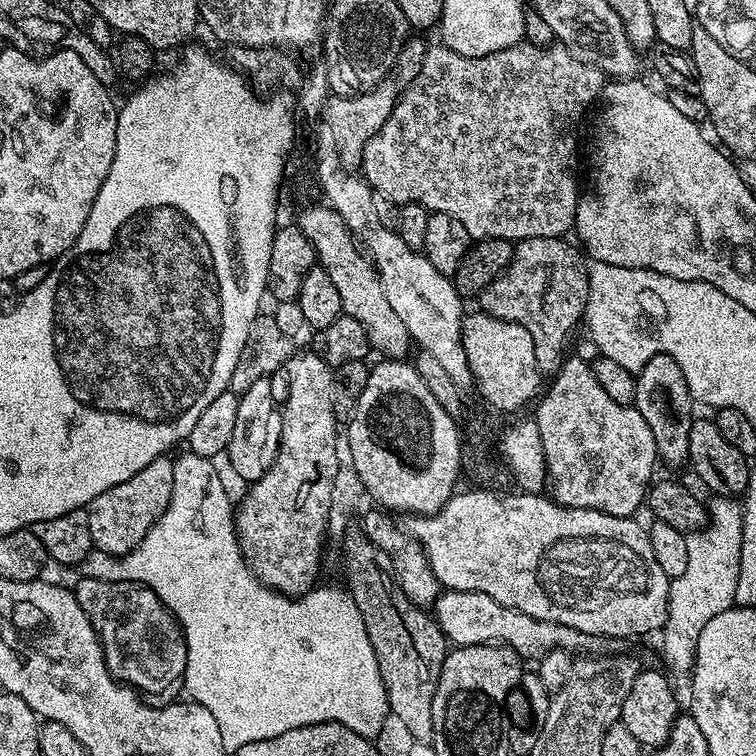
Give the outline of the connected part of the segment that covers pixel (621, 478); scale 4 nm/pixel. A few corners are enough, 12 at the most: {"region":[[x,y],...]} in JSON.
{"region":[[561,363],[534,413],[554,499],[635,517],[658,465],[635,406]]}

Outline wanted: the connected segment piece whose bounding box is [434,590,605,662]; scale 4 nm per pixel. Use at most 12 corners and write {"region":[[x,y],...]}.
{"region":[[441,591],[453,645],[505,644],[525,662],[555,648],[605,651],[601,637],[530,618],[481,592]]}

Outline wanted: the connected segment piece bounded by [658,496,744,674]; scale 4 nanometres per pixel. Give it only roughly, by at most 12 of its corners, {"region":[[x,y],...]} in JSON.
{"region":[[717,496],[687,533],[658,636],[669,666],[696,665],[698,634],[736,604],[744,510]]}

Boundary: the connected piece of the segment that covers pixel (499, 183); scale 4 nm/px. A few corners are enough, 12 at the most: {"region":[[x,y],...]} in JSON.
{"region":[[559,42],[429,47],[377,197],[567,237],[606,76]]}

